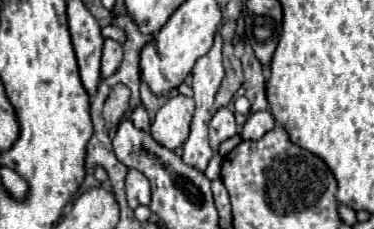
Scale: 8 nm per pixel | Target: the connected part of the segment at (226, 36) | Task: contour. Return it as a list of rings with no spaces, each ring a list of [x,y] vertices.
[[[221,28],[219,34],[223,36],[223,66],[225,66],[225,78],[223,84],[215,96],[215,104],[213,108],[221,108],[227,106],[233,98],[233,94],[239,90],[241,82],[243,82],[243,70],[241,70],[241,62],[235,58],[233,54],[233,36],[235,36],[235,28]]]

